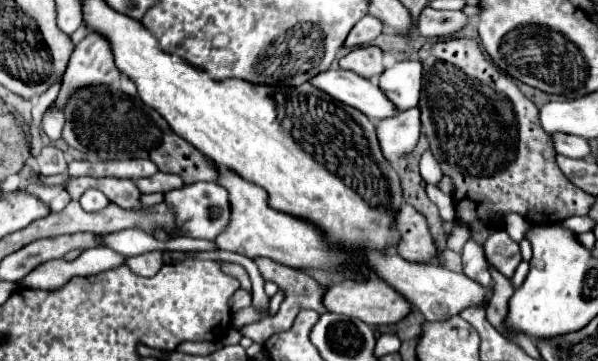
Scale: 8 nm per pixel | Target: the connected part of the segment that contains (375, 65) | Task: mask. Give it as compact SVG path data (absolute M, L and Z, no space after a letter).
M375 45L355 47L345 57L339 59L339 67L347 71L355 71L357 75L375 79L383 73L383 51Z

